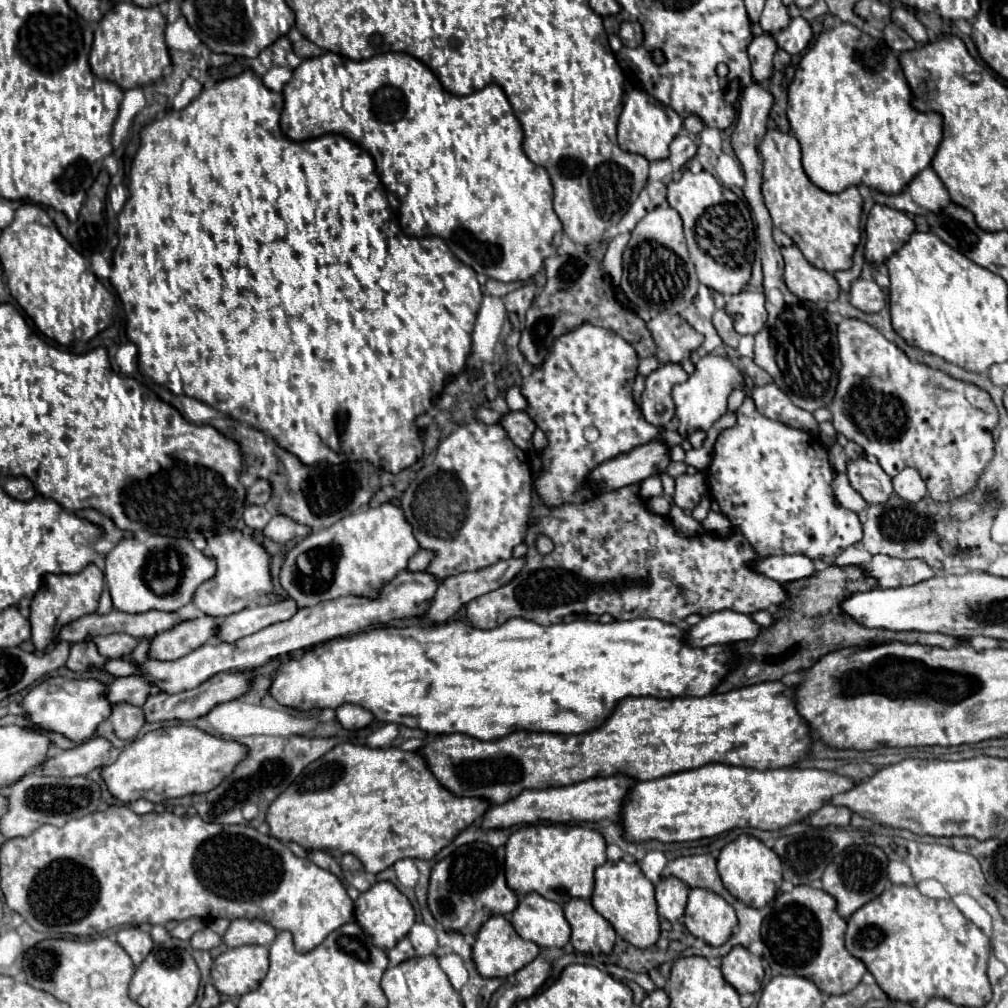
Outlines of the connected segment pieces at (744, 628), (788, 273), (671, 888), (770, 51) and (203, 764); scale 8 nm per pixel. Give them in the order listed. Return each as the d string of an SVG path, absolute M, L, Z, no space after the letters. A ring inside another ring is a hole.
M719 611L703 617L697 625L689 627L685 633L685 643L691 647L707 647L721 643L737 643L745 639L755 639L761 627L751 615L735 611Z
M797 245L781 249L785 259L785 285L803 301L835 301L839 297L837 279L819 267L813 267Z
M665 877L655 885L655 899L659 907L659 915L673 921L679 921L685 913L689 887L677 877Z
M761 33L761 35L753 37L747 53L749 53L749 59L751 59L751 71L753 71L755 81L763 83L765 79L769 79L775 51L777 51L777 43L775 43L773 35Z
M171 725L155 729L127 745L113 765L103 767L103 779L111 795L123 803L133 803L141 797L161 803L167 799L215 789L247 755L249 747L239 741L215 737L201 731L199 727Z

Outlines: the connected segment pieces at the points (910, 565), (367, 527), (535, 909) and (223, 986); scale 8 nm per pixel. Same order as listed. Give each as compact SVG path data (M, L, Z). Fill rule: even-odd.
M875 555L873 561L863 565L865 571L879 579L879 587L907 587L935 577L935 571L923 559L895 559Z
M383 503L375 509L347 515L327 529L311 531L285 555L279 581L287 597L291 597L299 609L347 595L375 599L379 597L381 587L391 583L419 549L401 509Z
M535 891L523 895L511 913L511 925L515 925L515 931L523 939L535 941L539 947L563 947L571 937L563 907Z
M241 945L221 953L211 967L213 985L221 995L241 997L259 987L269 971L269 949L263 945Z

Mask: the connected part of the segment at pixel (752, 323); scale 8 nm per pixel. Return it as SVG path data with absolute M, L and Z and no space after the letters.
M741 291L739 295L727 297L727 315L733 319L735 331L741 335L755 335L767 321L765 295L755 291Z

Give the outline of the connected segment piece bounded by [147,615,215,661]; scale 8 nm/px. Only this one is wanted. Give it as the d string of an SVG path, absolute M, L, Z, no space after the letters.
M203 615L199 619L189 619L175 625L171 631L151 639L147 657L149 659L155 657L157 661L175 661L207 643L213 635L215 635L213 617Z

